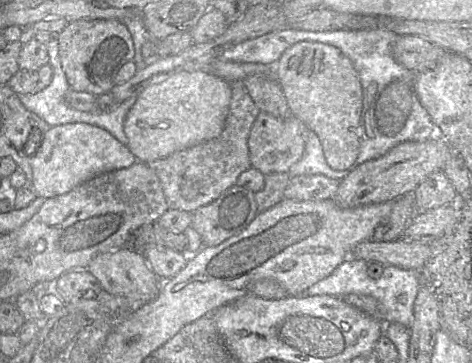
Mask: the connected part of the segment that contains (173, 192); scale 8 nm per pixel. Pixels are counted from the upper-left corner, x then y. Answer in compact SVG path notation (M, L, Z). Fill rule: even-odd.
M243 81L232 82L231 88L230 114L219 137L165 158L145 162L161 181L169 208L191 213L216 200L226 189L236 184L242 172L251 168L248 139L261 111L250 97Z

